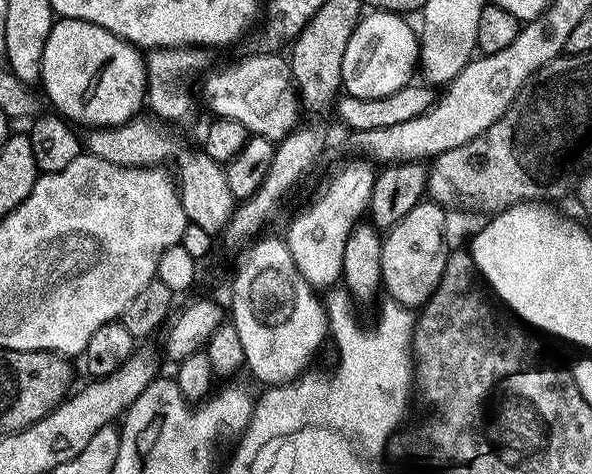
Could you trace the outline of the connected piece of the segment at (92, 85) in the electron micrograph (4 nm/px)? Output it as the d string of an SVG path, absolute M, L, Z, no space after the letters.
M58 18L52 32L48 36L48 44L44 44L42 57L42 77L40 86L46 89L50 102L57 113L71 123L86 126L85 128L116 126L127 119L133 119L143 109L146 102L146 59L143 51L120 36L100 28L96 24L88 24L84 20Z

